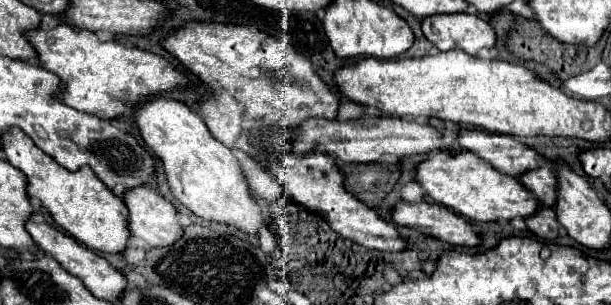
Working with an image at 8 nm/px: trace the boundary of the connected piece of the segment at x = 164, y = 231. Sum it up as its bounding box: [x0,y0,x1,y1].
[123,186,181,252]

